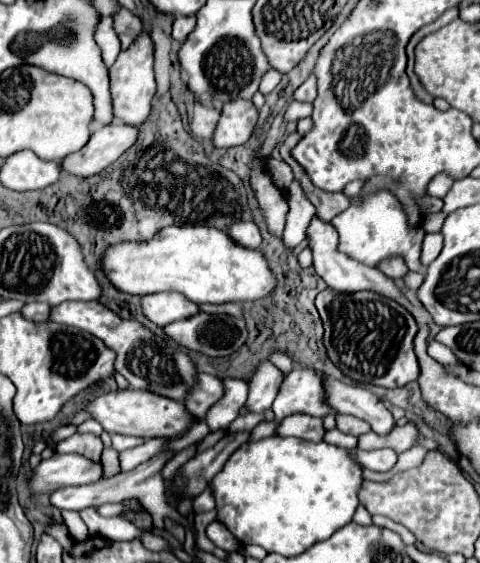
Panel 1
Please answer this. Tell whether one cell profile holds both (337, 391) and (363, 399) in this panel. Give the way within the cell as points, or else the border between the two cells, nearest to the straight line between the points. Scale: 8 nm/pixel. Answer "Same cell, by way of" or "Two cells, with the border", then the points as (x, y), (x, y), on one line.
Same cell, by way of (350, 392)

